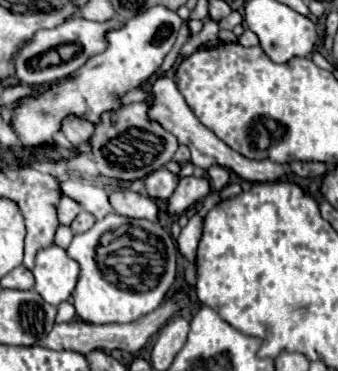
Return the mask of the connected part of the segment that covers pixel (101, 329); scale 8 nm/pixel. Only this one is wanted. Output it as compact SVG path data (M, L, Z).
M178 292L174 298L164 300L160 304L160 308L156 308L154 312L150 312L148 316L142 316L140 320L136 320L132 324L90 324L90 322L82 322L82 320L74 320L68 324L56 324L52 328L52 332L44 340L38 340L36 344L44 346L44 348L52 348L52 350L74 350L80 354L88 354L96 348L102 348L104 352L120 348L120 350L136 354L150 340L150 336L156 334L158 328L162 324L166 324L166 320L170 316L174 316L174 312L178 312L182 306L186 306L186 302L188 302L188 296L184 292Z

